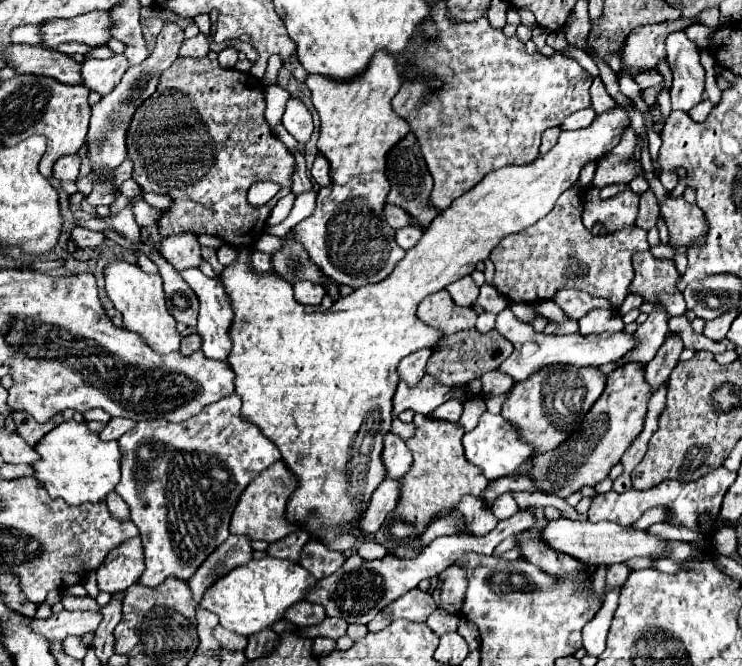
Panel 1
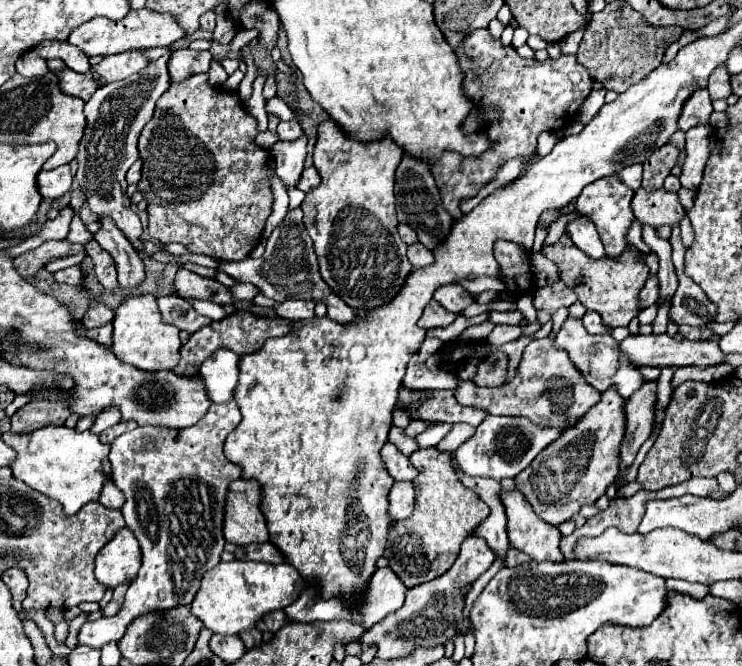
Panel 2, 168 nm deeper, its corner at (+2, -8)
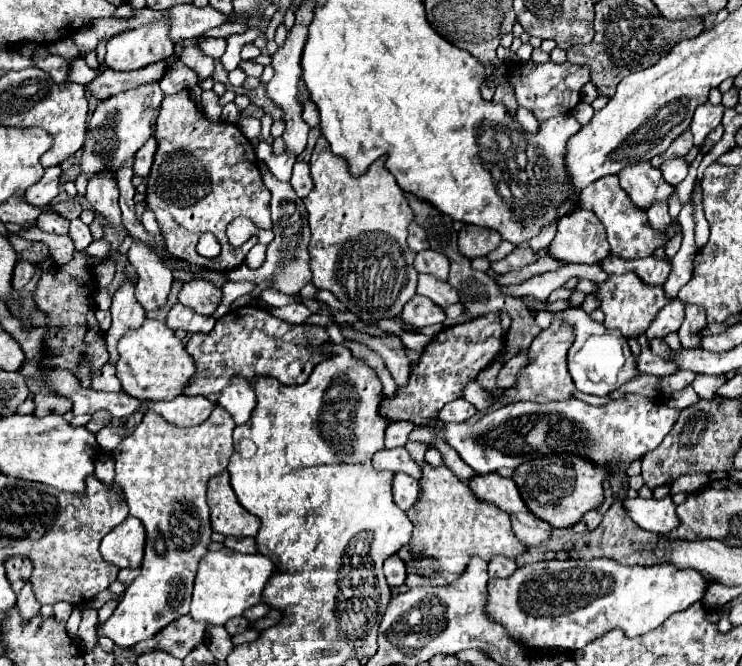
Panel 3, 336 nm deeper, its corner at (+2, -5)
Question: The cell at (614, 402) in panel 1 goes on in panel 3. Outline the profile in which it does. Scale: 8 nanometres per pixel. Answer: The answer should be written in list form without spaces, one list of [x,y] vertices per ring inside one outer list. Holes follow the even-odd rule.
[[[575,454],[543,456],[521,464],[513,474],[527,508],[541,520],[549,522],[553,528],[573,526],[585,512],[595,510],[603,502],[605,478],[607,470],[603,470],[603,466],[595,466],[595,462],[587,462],[587,458],[577,458]],[[555,488],[561,492],[555,492]]]

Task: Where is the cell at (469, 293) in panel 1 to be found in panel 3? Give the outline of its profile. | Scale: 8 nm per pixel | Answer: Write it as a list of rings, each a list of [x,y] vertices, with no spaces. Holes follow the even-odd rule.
[[[419,274],[417,294],[427,296],[429,300],[433,300],[441,308],[447,308],[447,306],[459,302],[459,292],[449,282],[431,278],[431,274]]]

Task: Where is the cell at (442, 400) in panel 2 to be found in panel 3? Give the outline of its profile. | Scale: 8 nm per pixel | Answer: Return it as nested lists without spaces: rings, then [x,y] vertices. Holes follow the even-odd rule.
[[[457,398],[455,402],[449,402],[447,406],[443,406],[443,410],[439,412],[439,420],[441,422],[465,422],[475,412],[477,410],[473,404],[469,404],[463,398]]]

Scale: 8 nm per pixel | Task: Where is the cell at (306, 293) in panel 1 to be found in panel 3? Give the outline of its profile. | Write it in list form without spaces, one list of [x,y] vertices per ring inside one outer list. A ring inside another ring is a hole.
[[[295,302],[295,304],[275,308],[273,316],[281,318],[281,320],[285,320],[289,324],[303,324],[311,316],[311,310],[303,302]]]

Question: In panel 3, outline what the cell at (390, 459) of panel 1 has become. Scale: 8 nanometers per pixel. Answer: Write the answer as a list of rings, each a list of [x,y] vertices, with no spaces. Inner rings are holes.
[[[393,448],[393,450],[379,450],[373,456],[373,468],[375,470],[389,470],[389,472],[405,472],[413,476],[415,480],[421,478],[421,468],[417,462],[411,460],[409,452],[405,448]]]

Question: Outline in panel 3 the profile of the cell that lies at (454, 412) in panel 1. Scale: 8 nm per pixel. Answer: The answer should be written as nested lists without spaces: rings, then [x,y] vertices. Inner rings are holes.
[[[391,422],[389,428],[385,430],[385,448],[405,446],[413,428],[415,426],[411,426],[411,422]]]

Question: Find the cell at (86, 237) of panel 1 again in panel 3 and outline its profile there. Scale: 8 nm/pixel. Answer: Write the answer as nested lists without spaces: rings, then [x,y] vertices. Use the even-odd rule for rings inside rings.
[[[21,258],[19,262],[17,262],[17,266],[15,266],[15,274],[13,274],[13,288],[15,290],[21,290],[31,278],[33,278],[33,274],[37,272],[37,264],[35,262],[31,262],[31,260],[25,260],[25,258]]]

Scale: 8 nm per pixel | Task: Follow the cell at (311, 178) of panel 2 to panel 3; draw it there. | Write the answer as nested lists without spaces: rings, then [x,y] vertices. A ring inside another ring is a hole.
[[[295,162],[293,166],[293,178],[289,182],[293,186],[293,190],[297,192],[299,198],[305,198],[311,190],[313,190],[313,178],[309,174],[309,164],[307,162]]]

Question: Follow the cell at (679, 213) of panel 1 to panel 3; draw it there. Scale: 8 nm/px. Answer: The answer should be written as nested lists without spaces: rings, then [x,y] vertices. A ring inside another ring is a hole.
[[[649,162],[627,166],[627,170],[621,170],[617,176],[631,202],[641,210],[651,208],[651,202],[663,202],[675,194],[675,188],[663,182],[661,170],[653,168]]]

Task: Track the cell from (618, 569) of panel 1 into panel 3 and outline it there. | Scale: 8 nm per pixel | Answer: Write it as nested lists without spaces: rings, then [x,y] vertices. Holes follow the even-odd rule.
[[[593,558],[593,560],[549,560],[535,562],[517,568],[511,578],[489,578],[487,584],[487,606],[485,614],[501,624],[513,642],[523,648],[561,648],[579,650],[591,640],[603,636],[613,628],[621,628],[629,638],[641,636],[649,630],[661,626],[671,614],[689,608],[693,602],[701,600],[709,580],[705,580],[697,570],[677,570],[671,564],[659,566],[623,566],[613,558]]]

